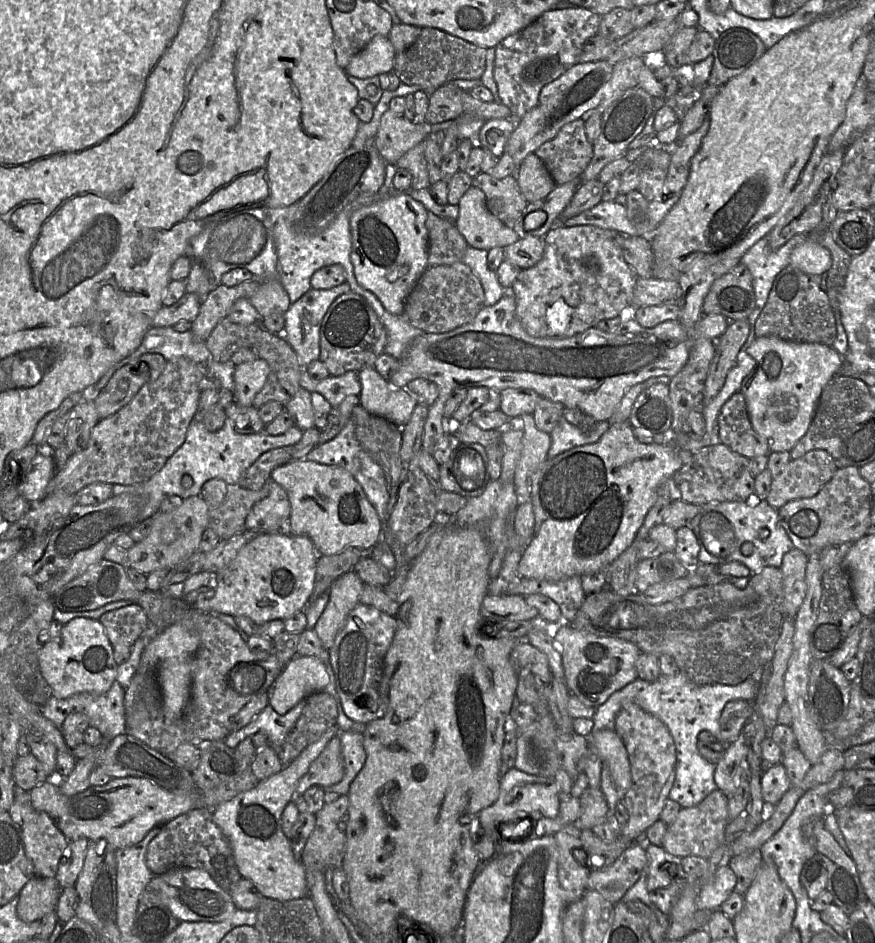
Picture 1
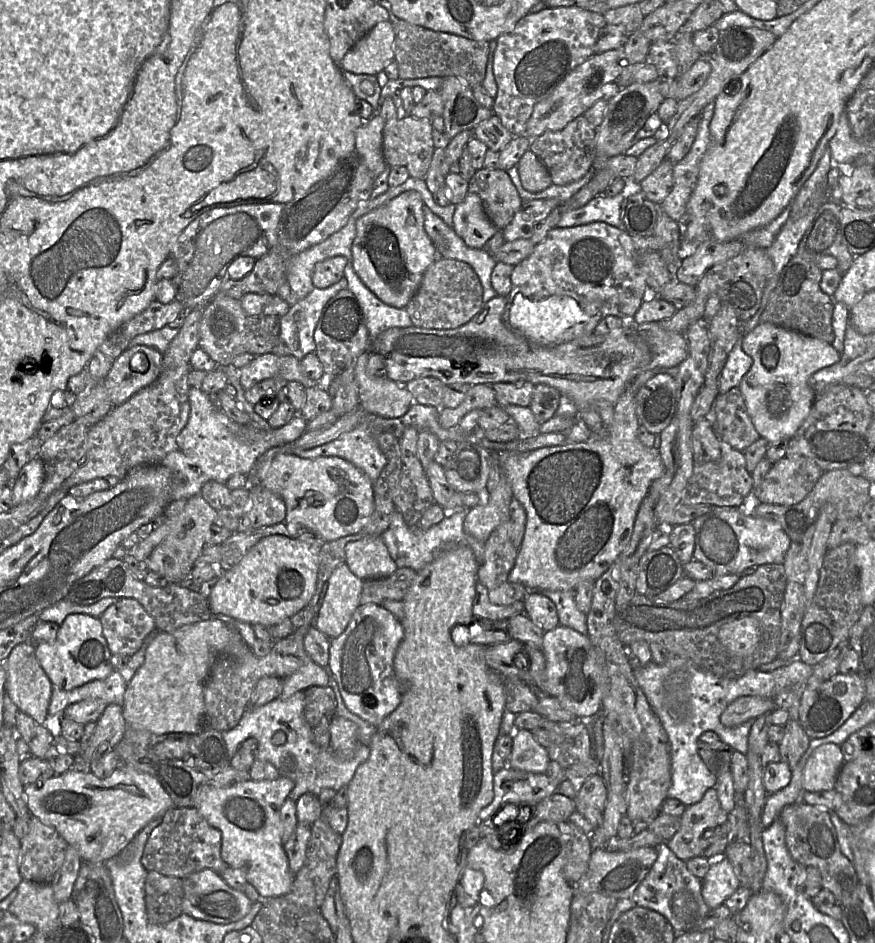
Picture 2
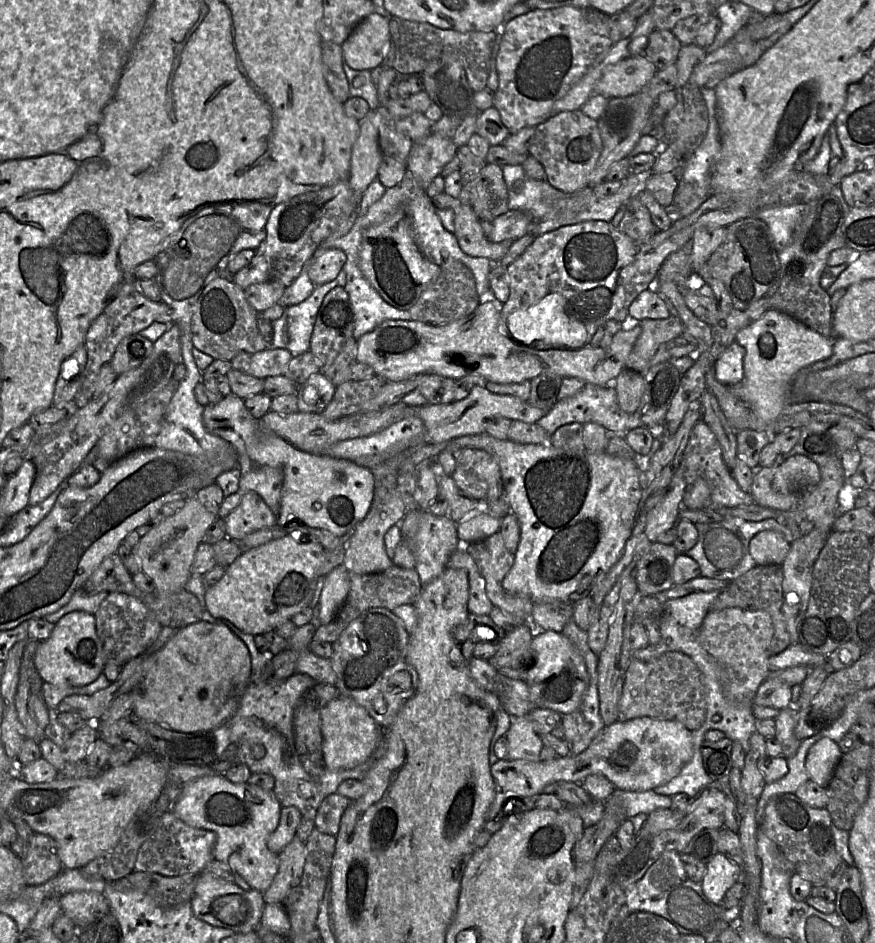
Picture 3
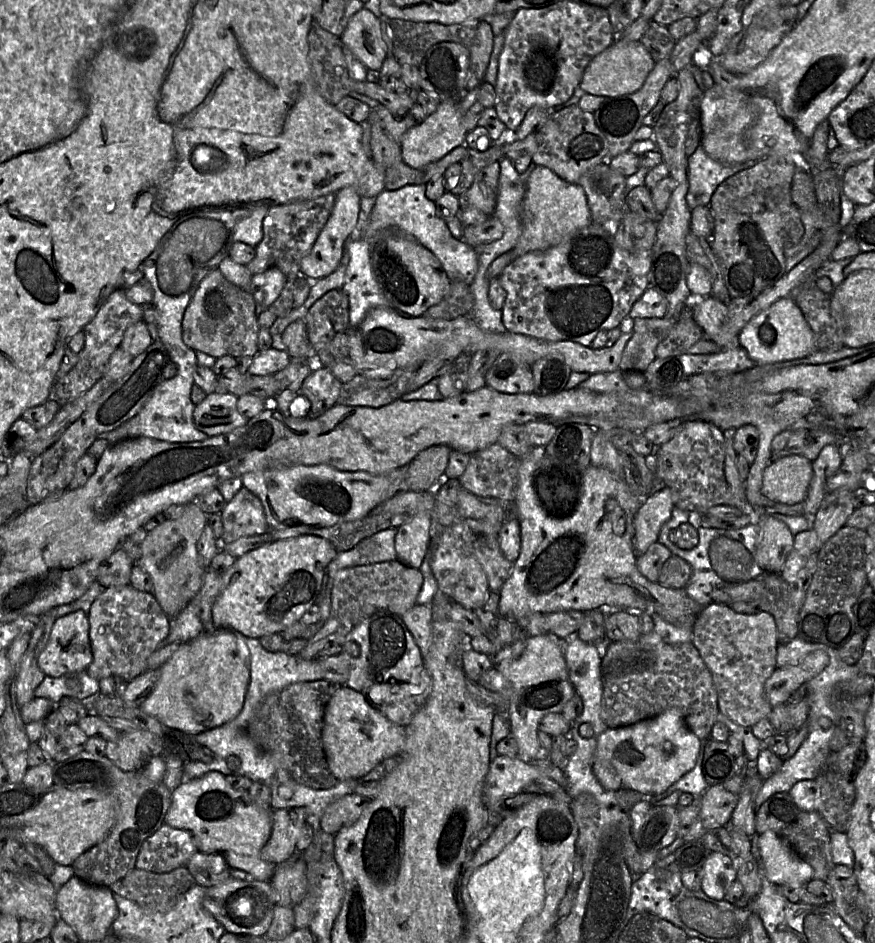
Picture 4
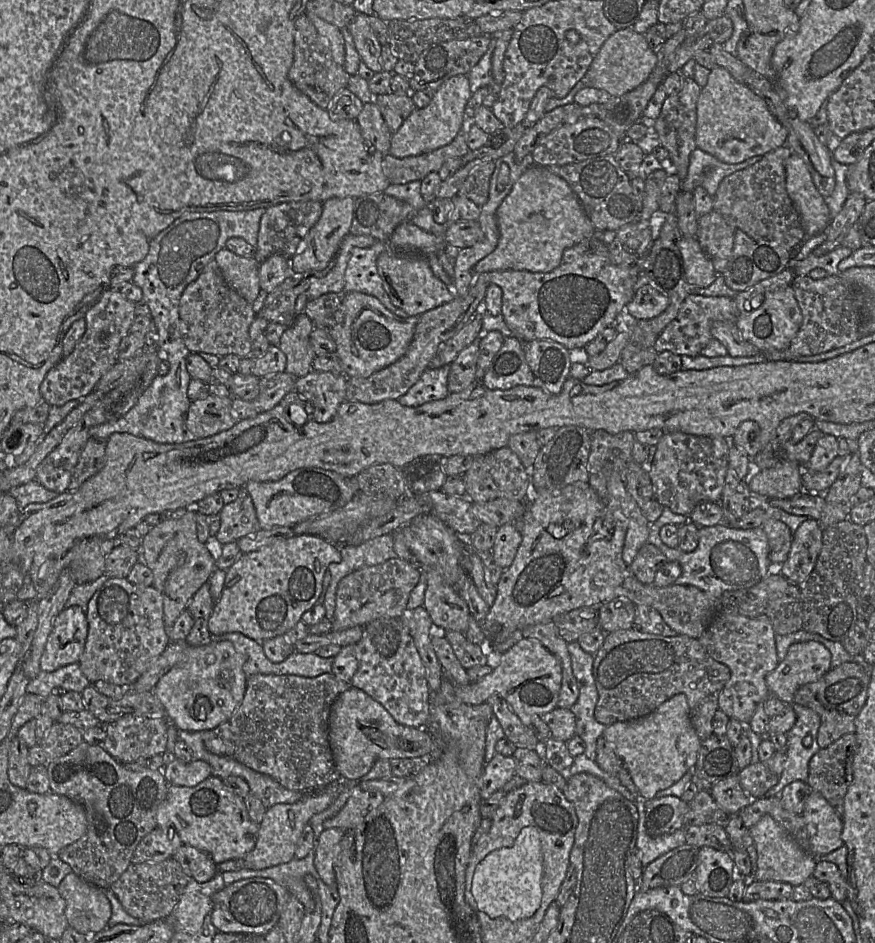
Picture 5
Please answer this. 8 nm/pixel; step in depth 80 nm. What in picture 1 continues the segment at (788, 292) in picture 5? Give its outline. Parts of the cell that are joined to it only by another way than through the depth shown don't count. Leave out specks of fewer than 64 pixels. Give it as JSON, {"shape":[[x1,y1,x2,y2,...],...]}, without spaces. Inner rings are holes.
{"shape":[[756,337,747,349,755,360,753,371,742,381,741,393,753,429,763,437,771,452,789,452,807,432,822,390,843,369,843,357,831,346,785,341,777,337]]}

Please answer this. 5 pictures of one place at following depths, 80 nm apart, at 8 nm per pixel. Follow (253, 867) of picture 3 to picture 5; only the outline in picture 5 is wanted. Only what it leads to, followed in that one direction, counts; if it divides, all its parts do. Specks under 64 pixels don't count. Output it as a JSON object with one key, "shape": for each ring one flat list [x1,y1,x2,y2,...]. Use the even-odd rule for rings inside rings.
{"shape":[[210,776,194,787,170,784,167,797,157,810,157,824,162,828,174,828,183,844,206,853,217,865,227,860,243,859,255,847,259,831,259,824,249,817,244,799,225,786,222,779,216,776]]}

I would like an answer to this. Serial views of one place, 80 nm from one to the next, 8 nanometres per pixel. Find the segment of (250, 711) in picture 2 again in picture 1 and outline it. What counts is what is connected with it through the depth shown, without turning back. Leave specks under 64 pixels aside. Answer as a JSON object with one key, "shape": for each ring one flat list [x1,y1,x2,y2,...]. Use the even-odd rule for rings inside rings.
{"shape":[[305,701,299,702,285,714,279,714,268,704,250,723,234,730,223,741,228,747,235,749,246,737,251,737,256,733,263,733,267,736,268,744,277,751,295,726,305,703],[341,731,339,739,344,760,344,776,337,784,324,789,325,792,331,791,339,795,348,795,351,783,364,766,366,760,363,733]]}

